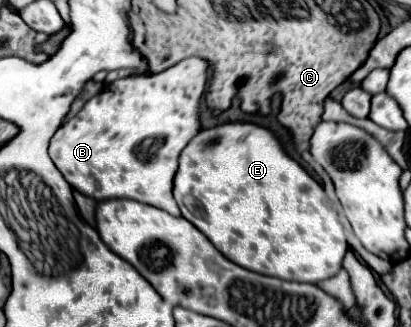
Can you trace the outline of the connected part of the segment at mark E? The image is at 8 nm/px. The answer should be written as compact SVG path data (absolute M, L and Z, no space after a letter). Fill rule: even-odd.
M235 122L201 130L179 156L173 194L183 218L195 224L227 260L251 272L317 284L341 270L347 240L337 212L331 208L323 188L283 152L281 144L267 128ZM187 198L197 202L197 210L187 206Z

